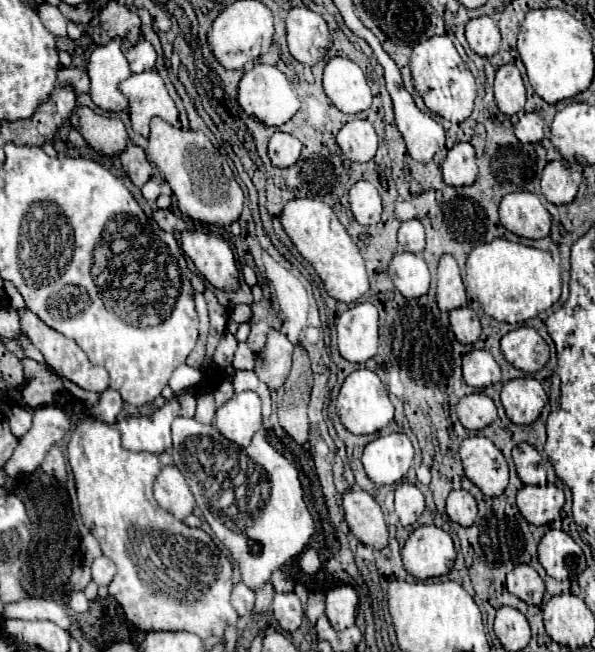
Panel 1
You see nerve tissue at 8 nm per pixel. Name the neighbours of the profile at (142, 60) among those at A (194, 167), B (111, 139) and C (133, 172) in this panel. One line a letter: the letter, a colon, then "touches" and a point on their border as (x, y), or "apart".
A: apart
B: apart
C: apart

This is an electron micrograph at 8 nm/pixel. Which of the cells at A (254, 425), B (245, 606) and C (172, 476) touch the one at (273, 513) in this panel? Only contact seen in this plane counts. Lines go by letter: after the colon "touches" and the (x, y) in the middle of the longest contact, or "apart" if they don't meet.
A: touches (231, 439)
B: touches (247, 586)
C: touches (187, 484)

